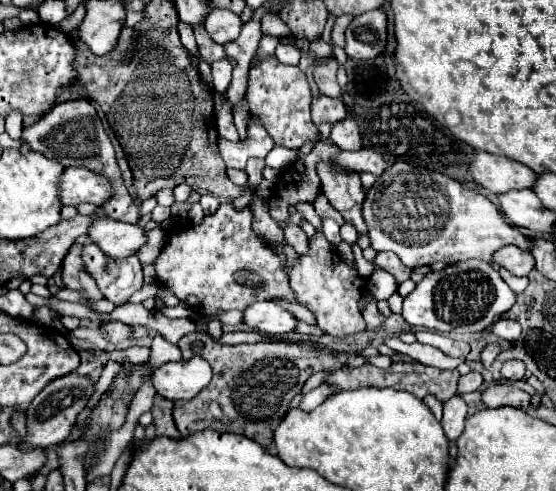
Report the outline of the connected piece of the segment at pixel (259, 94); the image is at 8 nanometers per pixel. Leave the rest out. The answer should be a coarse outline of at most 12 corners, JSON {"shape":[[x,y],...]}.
{"shape":[[275,56],[249,70],[251,118],[277,146],[319,140],[311,88]]}

